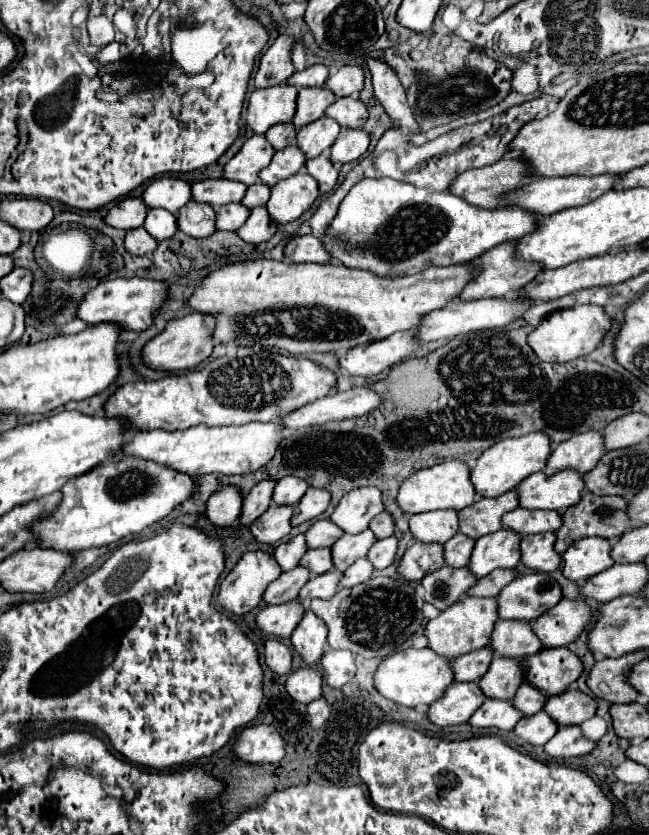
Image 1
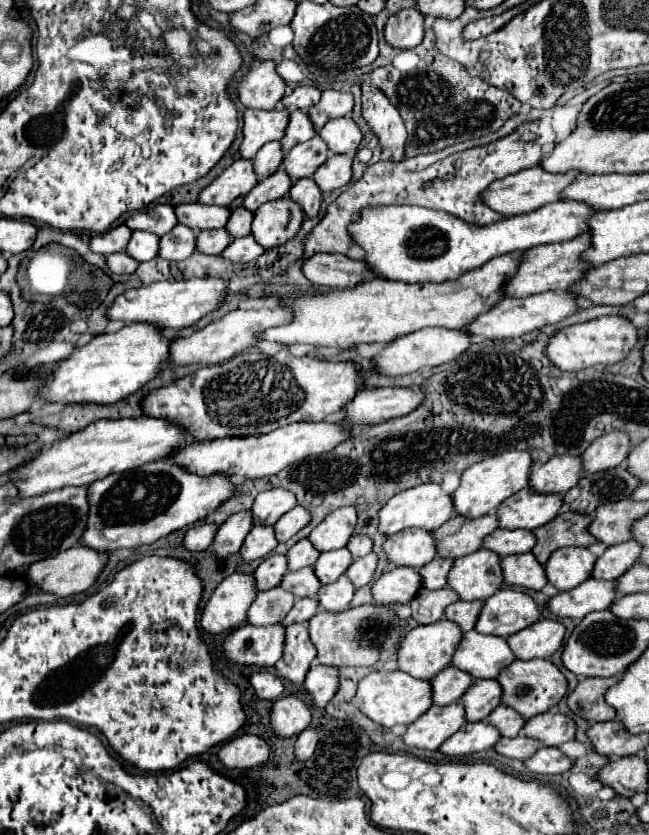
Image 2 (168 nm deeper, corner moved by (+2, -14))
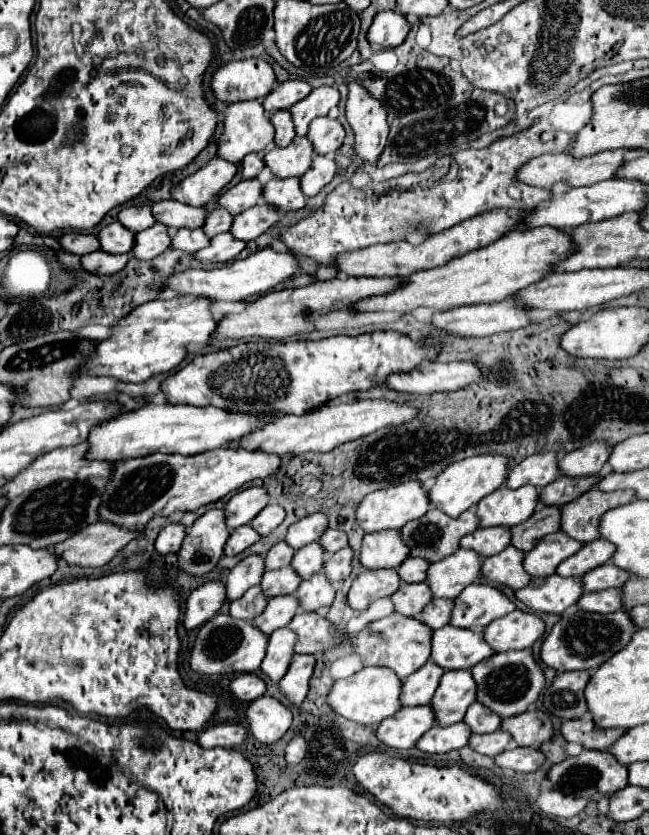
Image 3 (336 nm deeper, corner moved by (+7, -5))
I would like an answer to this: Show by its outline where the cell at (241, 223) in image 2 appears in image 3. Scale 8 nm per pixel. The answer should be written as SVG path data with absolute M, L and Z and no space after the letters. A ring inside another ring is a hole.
M213 209L205 215L205 225L203 225L203 231L207 237L215 237L219 233L225 233L229 231L233 223L233 217L225 211L225 209Z

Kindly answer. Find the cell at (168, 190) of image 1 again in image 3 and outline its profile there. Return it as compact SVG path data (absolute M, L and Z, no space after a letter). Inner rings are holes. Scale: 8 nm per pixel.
M143 205L143 207L127 207L127 209L121 209L119 215L117 215L119 223L123 227L127 227L129 231L133 233L139 233L143 229L147 229L147 225L151 227L155 221L153 221L153 215L151 215L151 205Z

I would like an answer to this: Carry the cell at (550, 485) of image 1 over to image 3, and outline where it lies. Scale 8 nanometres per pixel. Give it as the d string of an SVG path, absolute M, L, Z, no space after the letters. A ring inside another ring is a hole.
M523 485L519 489L499 487L477 503L479 527L515 527L533 515L539 503L539 489Z

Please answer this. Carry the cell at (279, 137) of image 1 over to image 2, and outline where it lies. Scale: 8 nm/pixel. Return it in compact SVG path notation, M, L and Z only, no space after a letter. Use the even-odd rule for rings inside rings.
M270 142L266 146L262 146L262 150L258 150L258 154L254 156L254 168L258 178L266 178L270 174L274 174L280 164L284 160L284 152L280 142Z

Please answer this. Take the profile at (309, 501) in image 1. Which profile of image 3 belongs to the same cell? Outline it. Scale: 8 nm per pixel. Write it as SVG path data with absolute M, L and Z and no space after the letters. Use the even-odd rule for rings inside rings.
M269 503L265 509L261 509L261 513L259 513L255 519L251 519L249 525L251 525L259 535L269 535L275 527L281 525L283 519L285 519L285 511L283 511L279 505Z

